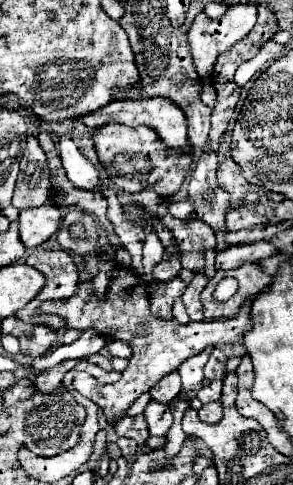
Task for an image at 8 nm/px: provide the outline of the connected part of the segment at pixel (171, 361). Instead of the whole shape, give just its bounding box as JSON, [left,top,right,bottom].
[37,211,253,421]

